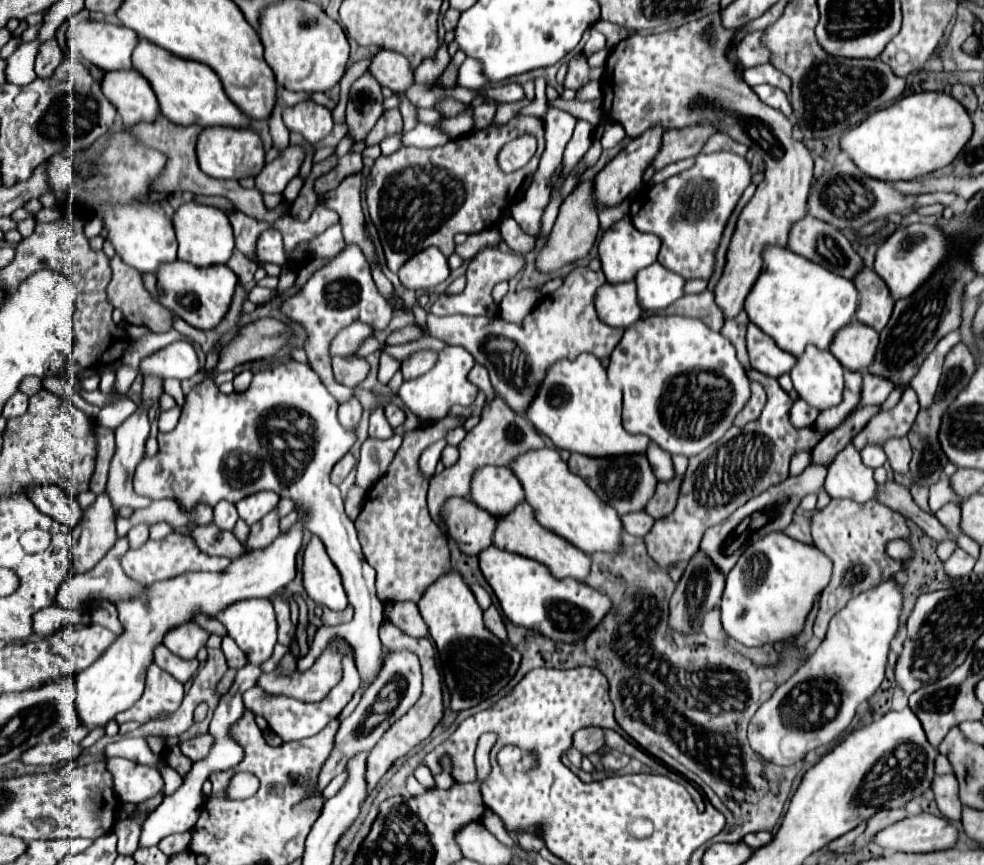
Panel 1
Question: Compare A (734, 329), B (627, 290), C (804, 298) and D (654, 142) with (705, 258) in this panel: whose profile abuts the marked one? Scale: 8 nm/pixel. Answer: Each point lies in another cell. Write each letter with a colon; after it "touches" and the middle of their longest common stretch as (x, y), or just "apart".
A: apart
B: apart
C: apart
D: touches (637, 191)

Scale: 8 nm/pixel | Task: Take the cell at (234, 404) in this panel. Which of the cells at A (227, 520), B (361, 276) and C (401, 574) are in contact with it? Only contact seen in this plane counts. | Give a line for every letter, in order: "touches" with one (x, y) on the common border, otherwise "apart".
A: touches (226, 501)
B: touches (322, 382)
C: touches (368, 563)

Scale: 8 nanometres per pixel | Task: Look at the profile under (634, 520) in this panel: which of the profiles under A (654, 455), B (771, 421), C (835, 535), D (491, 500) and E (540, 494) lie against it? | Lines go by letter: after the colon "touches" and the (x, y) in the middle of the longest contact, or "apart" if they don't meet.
A: apart
B: touches (650, 528)
C: apart
D: apart
E: touches (621, 523)

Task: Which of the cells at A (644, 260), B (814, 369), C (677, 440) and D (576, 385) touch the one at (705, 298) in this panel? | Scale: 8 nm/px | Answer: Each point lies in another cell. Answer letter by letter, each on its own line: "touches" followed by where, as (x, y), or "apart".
A: apart
B: apart
C: touches (695, 318)
D: apart

